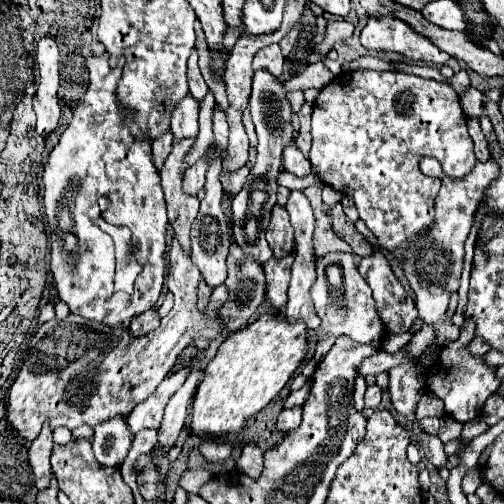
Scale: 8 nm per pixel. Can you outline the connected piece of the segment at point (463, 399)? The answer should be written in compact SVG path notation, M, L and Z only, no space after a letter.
M466 320L460 328L458 340L454 340L452 344L448 344L444 348L444 360L436 360L436 364L424 374L426 388L444 402L444 414L452 416L460 424L466 424L466 422L478 418L482 414L482 408L484 408L484 402L488 400L488 396L492 396L496 392L496 388L500 386L500 380L494 374L496 366L488 366L484 362L484 358L472 356L464 346L464 344L472 342L474 330L476 330L476 324L472 320Z

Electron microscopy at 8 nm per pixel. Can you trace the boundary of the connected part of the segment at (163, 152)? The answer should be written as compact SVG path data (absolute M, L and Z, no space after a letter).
M168 132L166 136L162 136L162 140L156 140L152 144L152 162L154 162L154 166L156 166L158 172L162 170L166 158L170 154L170 150L172 150L172 132Z

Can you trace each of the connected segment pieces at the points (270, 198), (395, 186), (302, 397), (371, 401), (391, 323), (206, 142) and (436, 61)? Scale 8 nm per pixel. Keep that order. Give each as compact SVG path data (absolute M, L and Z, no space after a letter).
M258 70L254 74L250 112L252 112L252 120L254 120L256 134L258 134L258 156L256 156L256 164L252 166L252 170L248 174L244 188L232 198L232 212L234 212L234 230L232 232L234 232L234 240L238 244L242 244L242 248L246 248L246 252L250 252L250 256L254 256L260 264L264 264L266 260L272 258L272 250L264 238L264 232L270 222L270 210L276 204L276 188L278 188L276 174L280 172L284 146L288 146L294 140L294 136L292 136L294 130L290 124L292 110L286 100L284 84L266 70Z
M352 70L352 72L346 72L346 74L340 74L336 76L326 88L320 90L316 102L314 102L314 110L312 110L312 146L310 146L310 152L308 152L308 160L314 168L314 172L320 176L320 180L328 186L332 186L334 190L338 192L344 192L348 196L354 198L354 204L358 208L358 214L360 218L366 222L366 226L372 230L372 234L378 238L378 246L386 248L386 250L394 250L398 248L402 242L410 240L412 236L424 232L426 228L430 228L432 220L434 220L434 198L438 194L438 188L440 188L440 180L438 178L428 178L420 172L418 164L420 164L420 158L424 156L434 156L440 164L442 164L442 170L446 176L466 176L466 172L470 172L470 168L474 168L476 164L476 158L474 158L474 152L472 152L472 140L466 132L466 116L462 112L462 106L460 106L460 100L456 96L456 92L446 86L446 84L438 84L434 80L426 80L426 78L420 78L420 76L410 76L410 74L390 74L390 72L374 72L374 70Z
M308 378L306 380L306 384L300 388L300 390L296 390L296 392L292 392L288 398L286 398L286 402L284 402L284 408L294 408L294 406L302 406L304 402L306 402L306 398L308 398L308 392L310 392L310 386L312 386L312 380Z
M368 386L366 388L366 394L364 394L364 404L366 404L366 408L376 408L378 404L380 404L380 400L382 400L382 388L378 388L378 386Z
M376 250L372 256L362 258L358 264L360 276L368 282L382 324L390 334L408 332L418 318L414 300L408 298L402 284L396 280L388 260Z
M209 90L201 104L199 111L199 132L198 138L196 138L196 144L194 144L194 150L188 154L186 158L186 164L192 166L196 164L196 160L206 152L206 148L214 142L214 132L212 130L212 115L214 108L214 95Z
M370 16L362 30L362 46L370 50L388 50L424 64L444 66L450 54L438 50L430 40L416 34L406 22L394 16Z

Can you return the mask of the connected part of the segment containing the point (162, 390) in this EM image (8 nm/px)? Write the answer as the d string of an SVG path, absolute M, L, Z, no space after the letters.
M188 368L166 376L166 380L142 404L136 404L134 412L130 412L130 416L126 416L128 432L138 434L144 428L158 428L168 400L186 382L186 378L188 378Z

